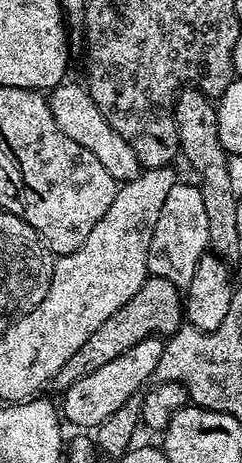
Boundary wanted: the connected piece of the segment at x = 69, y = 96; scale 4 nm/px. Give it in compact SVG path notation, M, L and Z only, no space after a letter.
M72 79L66 80L48 94L47 100L59 131L63 131L63 135L67 135L67 139L73 139L75 143L79 143L79 147L91 151L95 155L95 159L99 159L99 163L103 163L103 167L107 167L107 175L111 175L119 183L137 177L142 170L137 156L133 154L123 137L107 123L107 119L103 119L103 111L99 111L99 107L95 107L95 101L91 99L88 88L84 84L76 85Z

